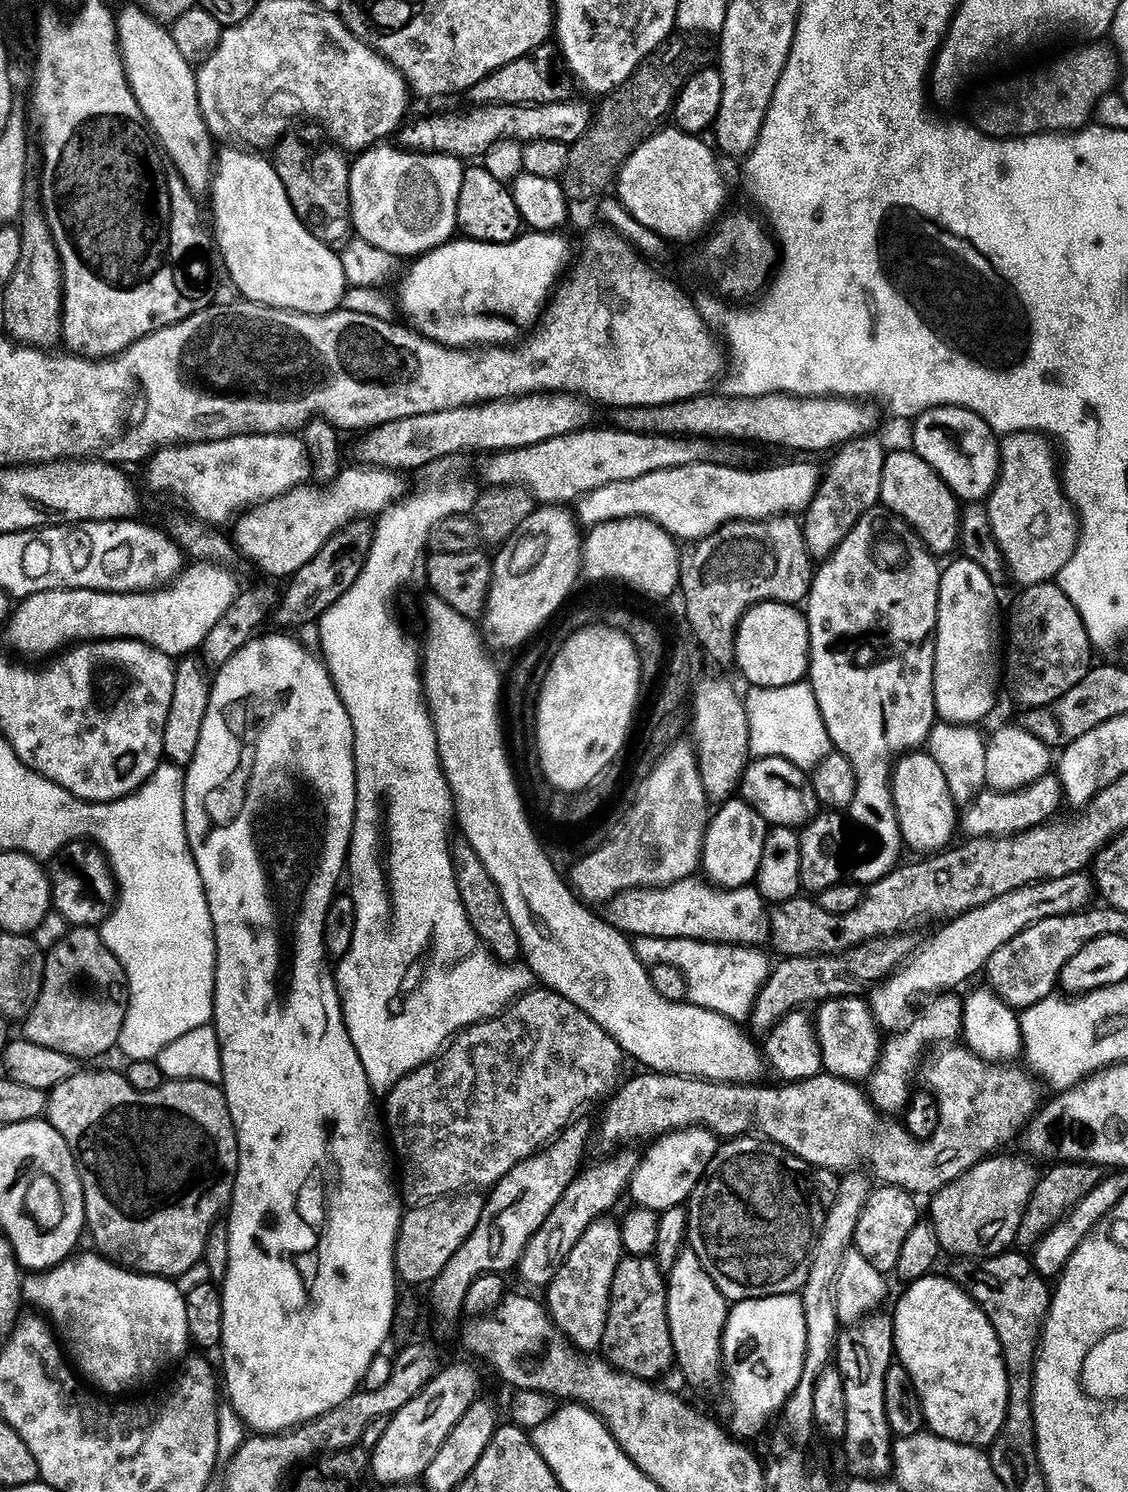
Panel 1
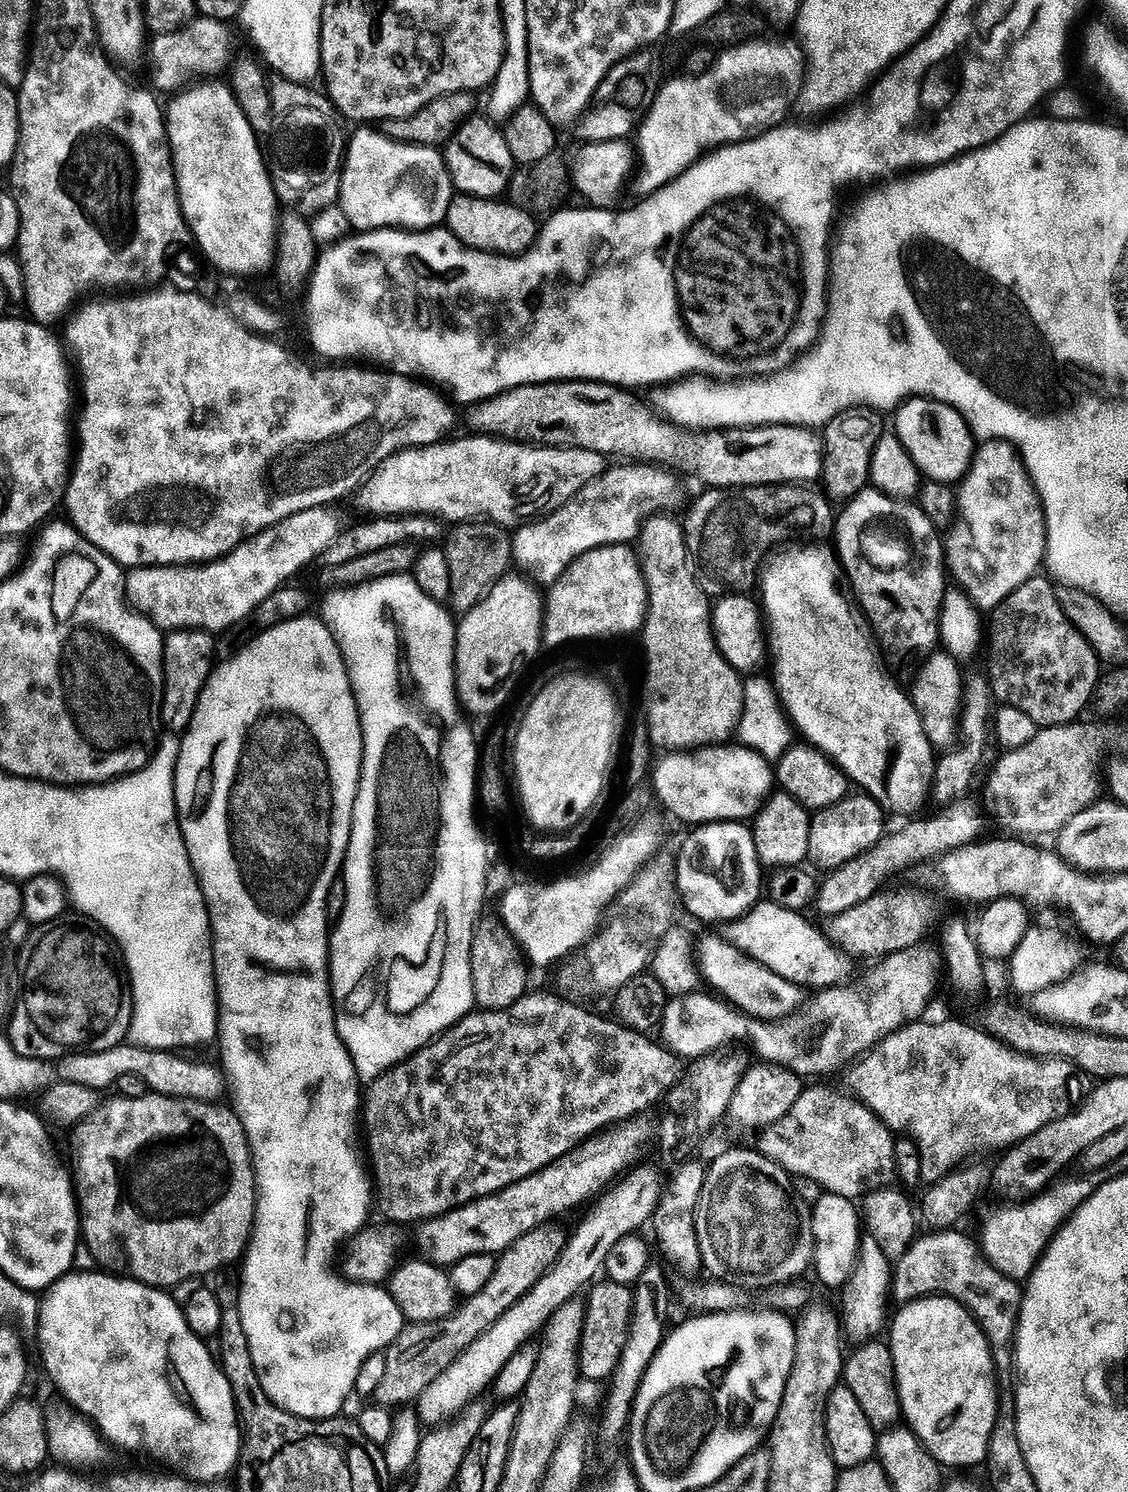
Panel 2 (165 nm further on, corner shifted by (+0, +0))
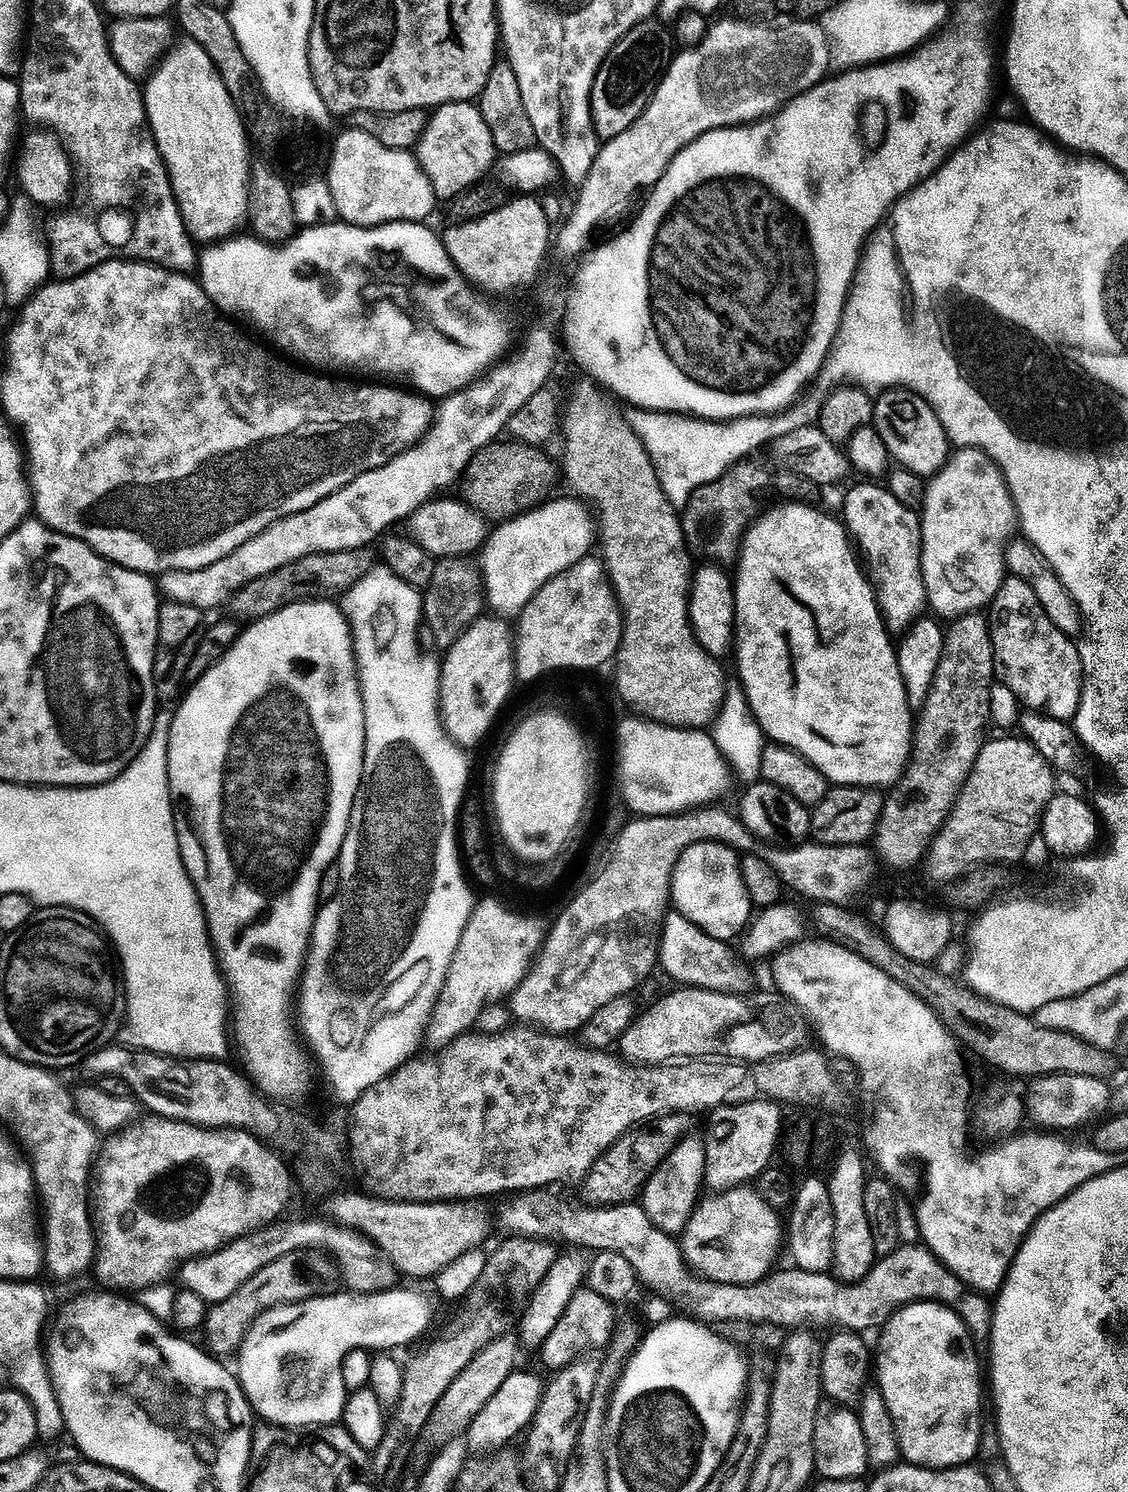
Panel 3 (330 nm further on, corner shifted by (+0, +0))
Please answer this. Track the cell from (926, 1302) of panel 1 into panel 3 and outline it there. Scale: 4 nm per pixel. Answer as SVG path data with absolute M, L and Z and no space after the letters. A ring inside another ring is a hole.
M909 1304L908 1307L900 1309L883 1329L878 1348L878 1376L880 1381L878 1387L880 1393L886 1398L886 1406L892 1415L892 1421L896 1424L896 1433L900 1439L900 1455L909 1464L915 1464L918 1468L959 1468L973 1463L972 1460L980 1452L980 1443L984 1440L984 1396L986 1400L986 1376L980 1373L980 1356L976 1353L977 1341L972 1331L964 1324L964 1319L951 1308L945 1308L943 1304Z

